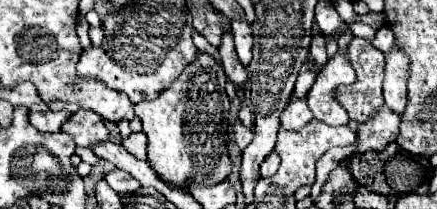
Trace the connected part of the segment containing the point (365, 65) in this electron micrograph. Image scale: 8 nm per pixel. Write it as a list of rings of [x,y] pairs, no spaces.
[[[352,38],[350,62],[356,70],[358,82],[354,86],[340,86],[336,90],[336,100],[346,108],[350,120],[366,122],[370,114],[384,104],[384,54],[376,50],[368,40]]]

